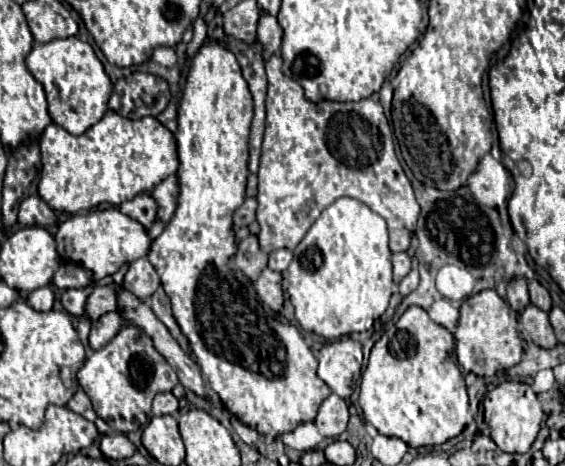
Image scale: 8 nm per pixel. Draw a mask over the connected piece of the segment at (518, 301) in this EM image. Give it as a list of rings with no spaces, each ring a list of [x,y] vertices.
[[[512,278],[512,280],[508,280],[506,292],[508,292],[508,304],[510,304],[516,312],[524,310],[526,304],[530,302],[530,300],[528,300],[526,278]]]

